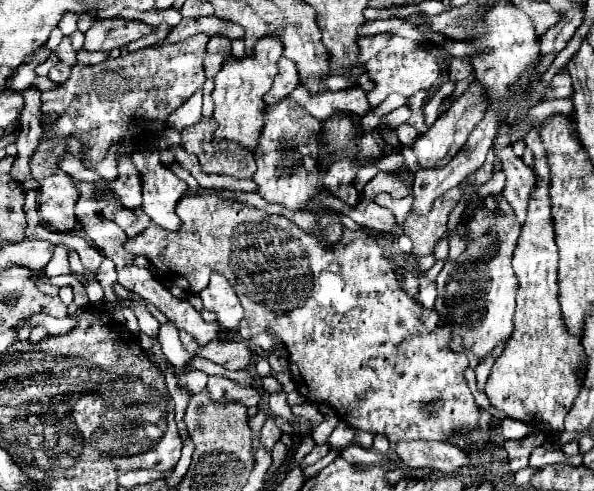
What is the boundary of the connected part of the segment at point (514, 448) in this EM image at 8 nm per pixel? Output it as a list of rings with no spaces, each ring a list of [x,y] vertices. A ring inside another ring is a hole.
[[[535,431],[535,433],[531,433],[529,437],[525,437],[521,441],[507,441],[505,451],[507,451],[507,457],[509,457],[511,473],[517,473],[519,469],[527,467],[531,451],[535,447],[543,445],[543,441],[545,441],[545,433],[541,433],[541,431]]]

